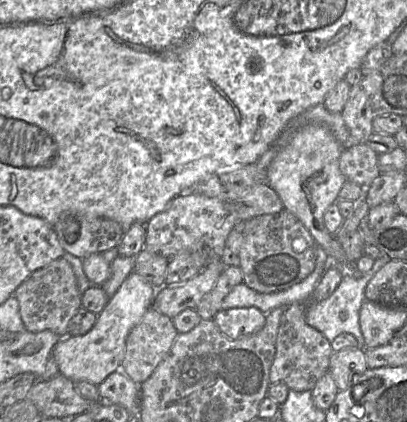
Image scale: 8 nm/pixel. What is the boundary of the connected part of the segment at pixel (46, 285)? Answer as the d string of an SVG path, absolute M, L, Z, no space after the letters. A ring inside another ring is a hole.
M62 257L34 271L16 289L20 316L30 332L50 330L61 338L69 335L68 326L72 317L82 306L82 294L70 263Z

